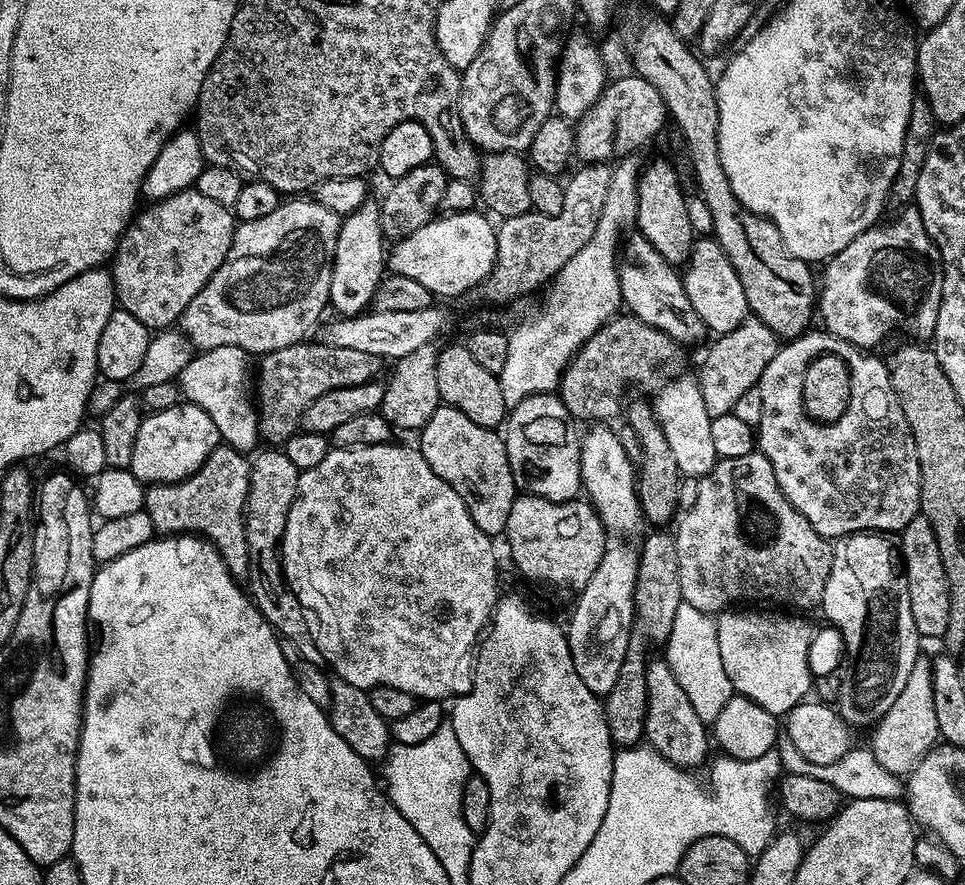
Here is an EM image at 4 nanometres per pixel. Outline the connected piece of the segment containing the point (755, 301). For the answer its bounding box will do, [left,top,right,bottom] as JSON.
[624,14,818,341]

